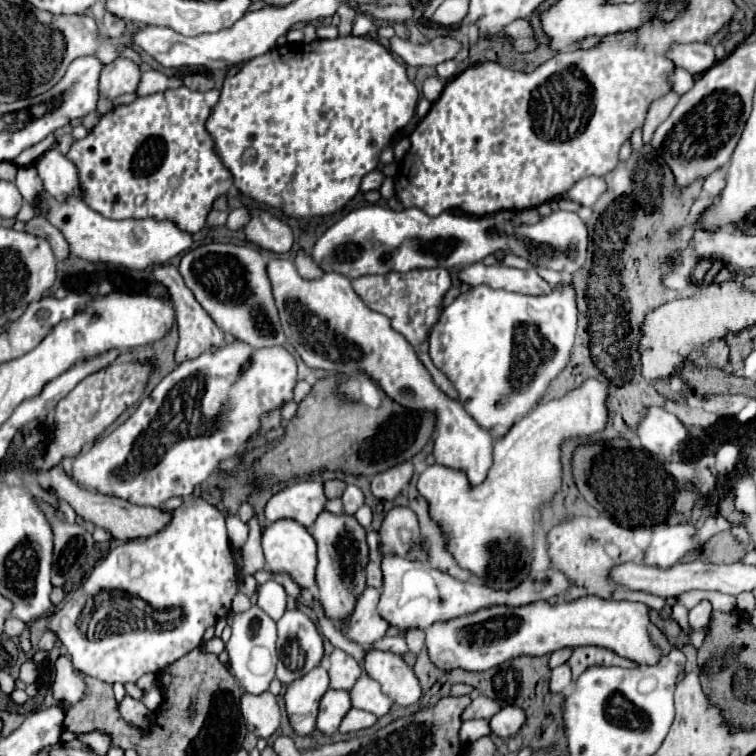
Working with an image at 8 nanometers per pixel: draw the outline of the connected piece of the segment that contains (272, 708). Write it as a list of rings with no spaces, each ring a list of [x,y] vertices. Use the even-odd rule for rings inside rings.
[[[263,692],[259,696],[243,694],[241,714],[245,718],[247,730],[257,738],[269,738],[281,722],[281,710],[271,692]]]

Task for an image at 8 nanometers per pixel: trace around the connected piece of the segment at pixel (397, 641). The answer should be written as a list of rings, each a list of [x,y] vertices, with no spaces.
[[[385,636],[377,642],[373,642],[371,648],[373,650],[389,650],[393,654],[405,654],[407,652],[407,644],[405,644],[403,636]]]

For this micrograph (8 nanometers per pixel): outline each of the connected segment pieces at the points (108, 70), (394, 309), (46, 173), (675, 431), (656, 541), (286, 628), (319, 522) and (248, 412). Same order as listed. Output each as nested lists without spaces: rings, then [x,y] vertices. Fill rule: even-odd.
[[[119,56],[111,64],[103,66],[101,78],[99,78],[99,94],[113,100],[119,94],[135,92],[141,82],[141,68],[131,58]]]
[[[445,268],[433,270],[411,270],[411,272],[389,272],[385,276],[361,276],[353,282],[355,292],[361,300],[375,312],[385,314],[391,320],[393,330],[403,334],[413,346],[419,346],[427,340],[431,326],[427,324],[427,310],[437,308],[441,310],[441,300],[445,292],[451,288],[451,276]]]
[[[49,148],[37,162],[35,168],[39,172],[39,178],[43,180],[45,190],[57,198],[63,200],[67,194],[81,196],[79,190],[79,176],[73,162],[69,162],[57,148]]]
[[[651,406],[637,424],[637,436],[645,450],[671,456],[687,440],[687,430],[681,420],[665,408]]]
[[[677,524],[677,526],[661,526],[643,556],[643,564],[669,568],[679,562],[679,558],[697,548],[693,542],[695,526]]]
[[[287,610],[281,620],[277,622],[279,630],[279,640],[277,640],[277,650],[279,650],[279,664],[277,664],[277,680],[285,686],[295,682],[297,678],[303,678],[309,670],[317,668],[323,658],[323,638],[315,626],[315,622],[305,616],[301,610]]]
[[[321,512],[313,524],[313,538],[317,542],[317,588],[325,614],[333,620],[349,618],[357,596],[365,588],[365,566],[369,562],[369,548],[363,526],[347,514]]]
[[[235,340],[215,352],[203,352],[199,358],[179,364],[169,376],[165,376],[159,386],[141,400],[135,412],[111,434],[87,444],[73,458],[73,480],[85,490],[123,498],[137,506],[159,508],[169,498],[187,498],[209,478],[219,460],[229,458],[245,446],[247,438],[259,428],[259,416],[263,412],[283,406],[293,398],[295,382],[295,358],[283,346],[253,350],[249,344]],[[165,430],[187,430],[187,434],[173,442],[173,436]]]

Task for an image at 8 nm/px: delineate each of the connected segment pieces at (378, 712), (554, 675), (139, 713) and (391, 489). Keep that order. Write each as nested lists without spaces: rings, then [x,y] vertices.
[[[365,672],[361,674],[361,678],[355,682],[355,686],[351,690],[351,702],[353,702],[353,708],[371,712],[379,718],[385,716],[393,704],[391,698],[383,694],[379,682],[369,678],[369,674],[365,674]]]
[[[563,664],[563,666],[557,666],[557,668],[553,668],[551,670],[551,680],[549,680],[549,690],[553,692],[553,694],[559,694],[559,692],[563,692],[567,686],[571,686],[571,670],[569,670],[569,666],[567,664]]]
[[[125,696],[125,700],[119,706],[119,714],[125,722],[129,722],[133,728],[141,728],[141,726],[149,726],[149,710],[145,708],[143,702],[133,700],[131,696]]]
[[[403,462],[401,466],[393,466],[393,470],[385,470],[371,480],[371,490],[379,500],[393,500],[411,480],[413,464]]]

